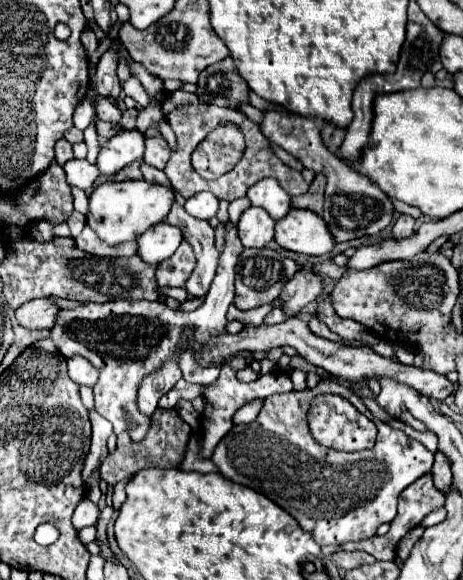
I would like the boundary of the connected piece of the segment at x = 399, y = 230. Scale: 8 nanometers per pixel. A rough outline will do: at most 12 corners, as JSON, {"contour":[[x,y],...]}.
{"contour":[[400,214],[392,226],[394,238],[410,238],[416,220]]}

